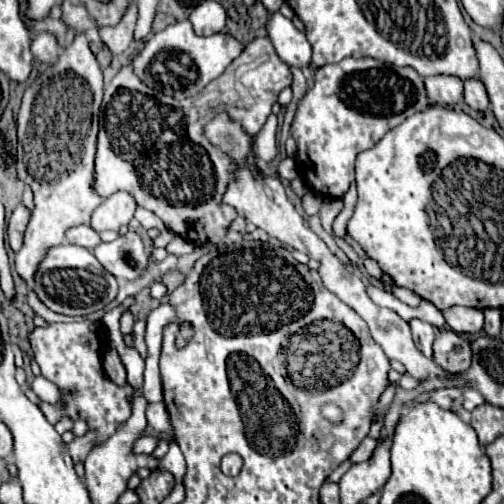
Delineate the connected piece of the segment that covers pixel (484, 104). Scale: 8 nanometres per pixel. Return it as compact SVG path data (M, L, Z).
M479 79L463 81L465 85L465 103L475 111L487 111L489 109L489 97L485 91L485 85Z

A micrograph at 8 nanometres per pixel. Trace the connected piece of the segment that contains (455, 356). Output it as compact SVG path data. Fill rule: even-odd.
M449 329L437 333L433 353L435 363L443 367L447 373L463 373L471 367L473 361L471 339Z

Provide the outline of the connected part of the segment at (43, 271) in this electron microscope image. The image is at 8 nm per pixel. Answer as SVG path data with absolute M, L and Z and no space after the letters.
M65 243L65 245L53 247L47 253L47 257L41 261L35 273L33 291L55 313L89 315L93 311L105 309L115 299L117 279L99 265L99 261L89 249Z

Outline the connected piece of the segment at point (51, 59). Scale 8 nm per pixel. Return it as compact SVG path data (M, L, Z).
M39 33L33 39L31 51L35 53L37 61L45 61L45 63L55 63L61 55L61 45L57 43L57 37L53 33Z

